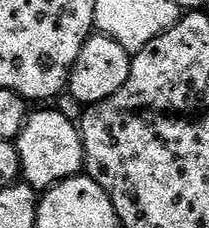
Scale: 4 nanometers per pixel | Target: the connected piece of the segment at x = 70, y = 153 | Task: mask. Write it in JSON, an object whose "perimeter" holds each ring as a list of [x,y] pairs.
{"perimeter":[[[32,110],[19,135],[17,146],[22,178],[36,189],[46,189],[66,179],[74,179],[84,170],[82,134],[78,126],[74,122],[70,123],[59,111]]]}

